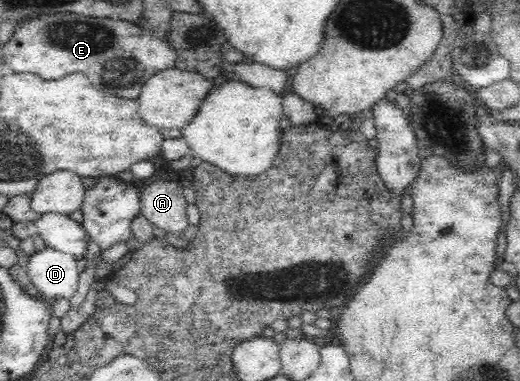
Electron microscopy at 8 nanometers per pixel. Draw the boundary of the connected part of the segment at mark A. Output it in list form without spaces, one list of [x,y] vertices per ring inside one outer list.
[[[176,181],[146,182],[142,191],[142,215],[155,227],[181,237],[190,226],[183,196],[184,184]]]

